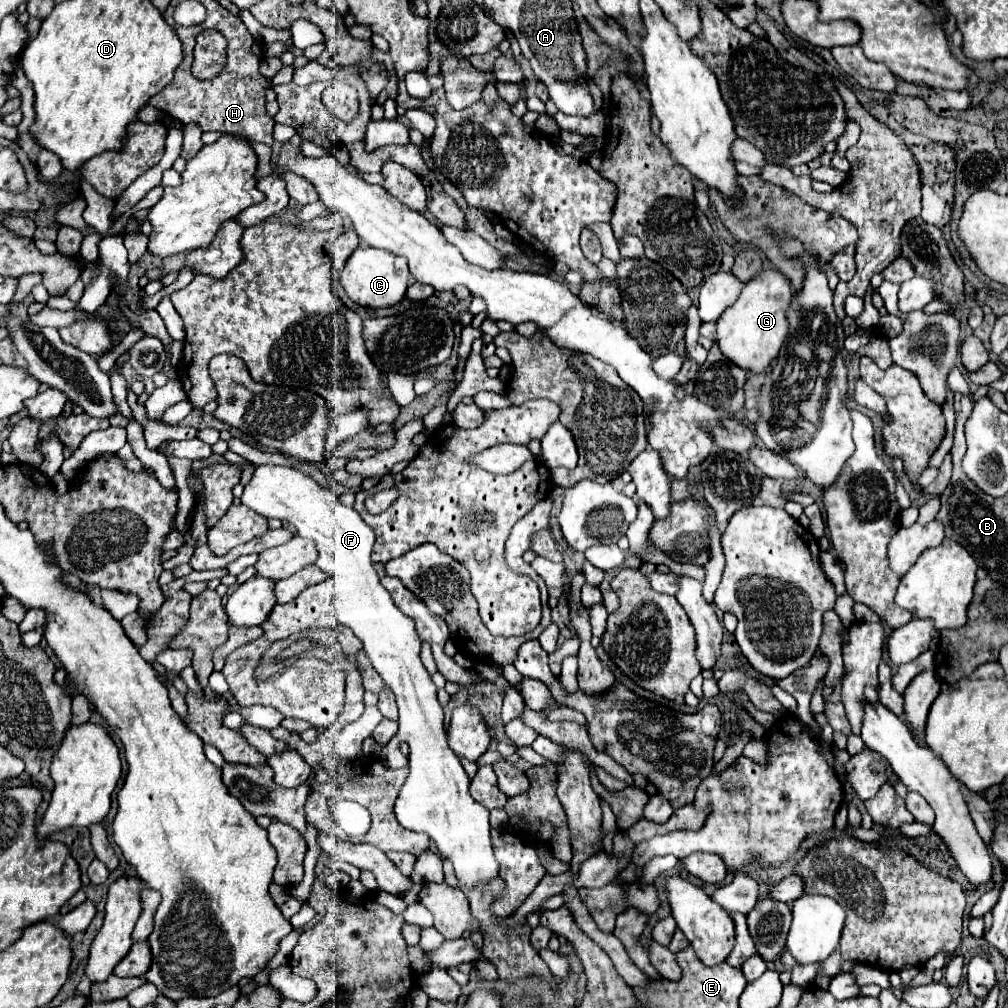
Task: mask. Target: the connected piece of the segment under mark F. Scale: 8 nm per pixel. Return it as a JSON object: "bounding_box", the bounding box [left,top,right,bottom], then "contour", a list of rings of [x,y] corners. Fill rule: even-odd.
{"bounding_box":[241,466,499,890],"contour":[[[255,466],[241,502],[265,518],[293,524],[297,536],[315,540],[319,550],[315,564],[333,580],[335,618],[363,642],[363,650],[371,658],[373,668],[397,696],[399,730],[381,751],[382,762],[398,769],[408,764],[400,744],[409,744],[409,776],[395,802],[397,822],[407,830],[427,834],[437,844],[439,854],[453,864],[457,880],[467,890],[499,878],[499,862],[491,844],[489,810],[471,798],[467,772],[447,744],[443,708],[437,702],[437,688],[421,664],[421,642],[417,640],[415,624],[393,604],[373,568],[371,550],[375,532],[353,508],[343,506],[329,488],[293,466]]]}

